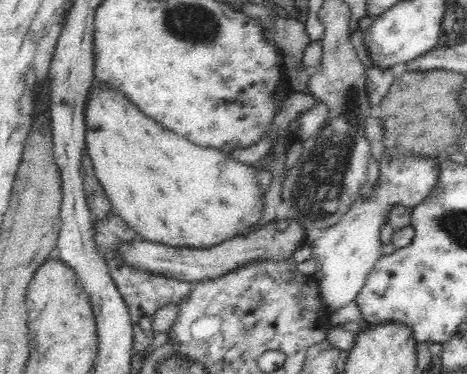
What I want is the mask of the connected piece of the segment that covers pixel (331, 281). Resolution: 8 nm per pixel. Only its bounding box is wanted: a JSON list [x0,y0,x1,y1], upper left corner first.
[311,152,441,312]

